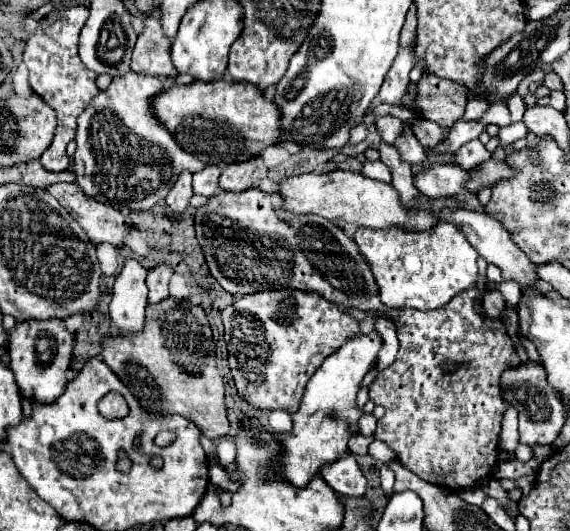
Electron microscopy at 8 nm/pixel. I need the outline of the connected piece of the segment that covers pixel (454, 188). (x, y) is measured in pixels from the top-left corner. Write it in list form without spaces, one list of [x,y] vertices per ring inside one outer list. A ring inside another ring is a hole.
[[[437,163],[421,171],[419,175],[413,177],[413,185],[417,187],[419,193],[427,197],[461,197],[461,207],[473,209],[473,211],[485,211],[479,205],[477,195],[465,193],[461,185],[469,179],[469,171],[457,169],[455,165],[449,163]]]

